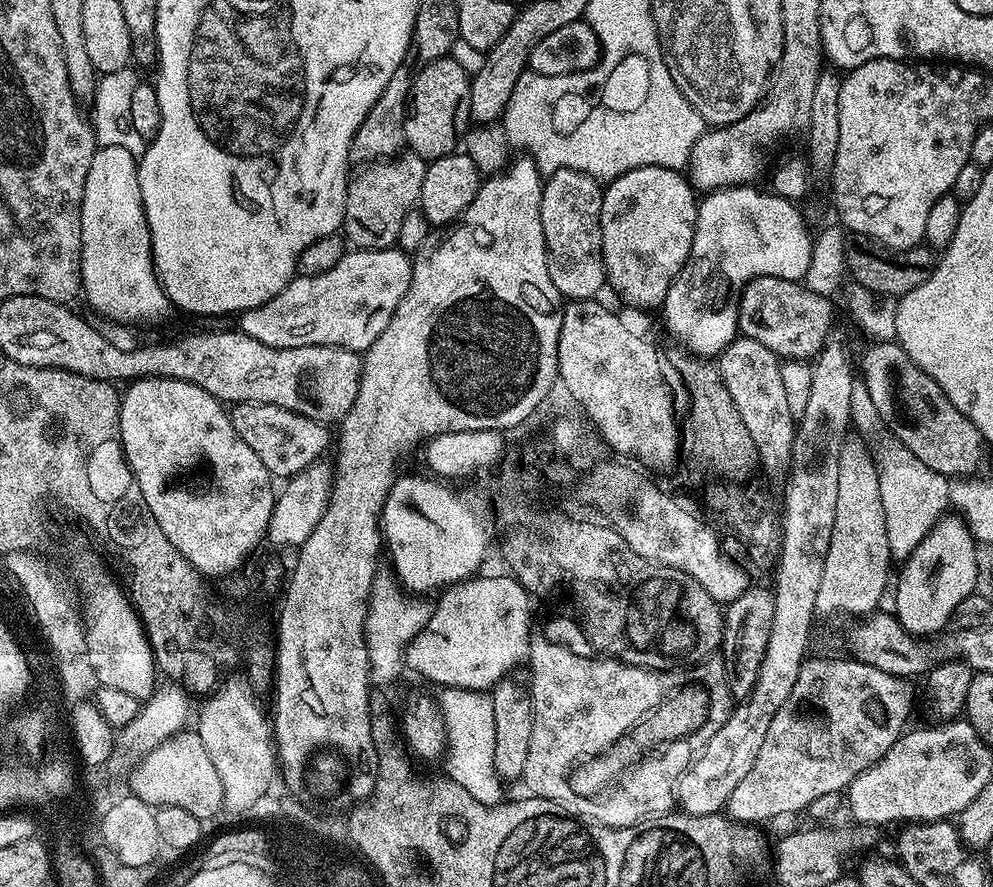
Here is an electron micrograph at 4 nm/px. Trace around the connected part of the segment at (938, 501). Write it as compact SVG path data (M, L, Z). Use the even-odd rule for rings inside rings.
M887 438L880 444L880 458L875 461L878 482L882 490L882 511L886 513L886 538L893 559L904 561L917 548L918 543L936 525L936 521L950 506L949 477L930 470L924 462L918 462L899 440Z

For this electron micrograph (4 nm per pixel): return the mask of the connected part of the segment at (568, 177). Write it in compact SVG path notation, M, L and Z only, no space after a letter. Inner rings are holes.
M563 168L551 173L543 181L542 234L548 251L550 282L558 286L565 301L590 300L599 297L606 288L604 255L602 254L602 198L601 181L585 172Z

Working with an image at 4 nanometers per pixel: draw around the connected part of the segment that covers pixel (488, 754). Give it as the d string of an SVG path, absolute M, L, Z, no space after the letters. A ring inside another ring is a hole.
M445 688L439 693L440 713L444 716L446 737L446 775L466 794L483 804L499 804L502 781L494 770L494 706L488 692L471 692L461 688Z

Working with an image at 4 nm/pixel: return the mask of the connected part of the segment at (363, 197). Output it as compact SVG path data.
M413 152L401 153L389 161L381 161L371 165L369 168L363 169L357 177L356 175L349 181L347 192L347 204L344 211L344 223L342 225L343 233L347 241L355 249L384 249L393 247L396 244L398 231L401 229L403 218L420 201L422 183L425 178L425 170L427 161L421 159L419 155Z

